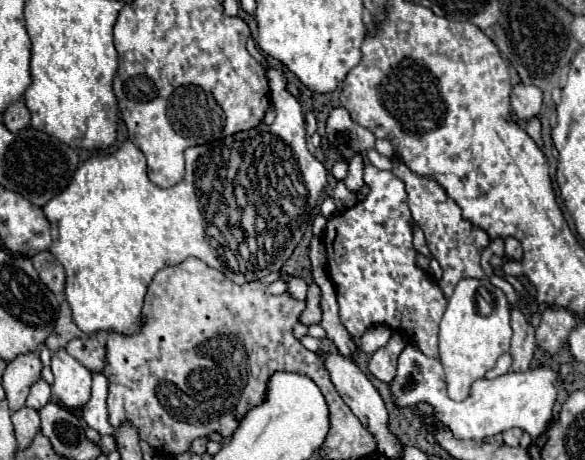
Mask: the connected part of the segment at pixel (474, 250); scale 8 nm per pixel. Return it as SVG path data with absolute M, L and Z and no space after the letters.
M394 159L392 173L406 185L408 205L410 205L412 217L418 223L418 227L424 231L428 247L444 271L444 275L440 279L440 287L442 287L444 295L450 297L454 291L454 285L464 277L482 279L484 271L480 267L480 255L490 243L488 235L482 229L476 229L470 221L462 219L460 207L446 195L446 191L436 181L426 179L426 177L418 177L400 159Z

